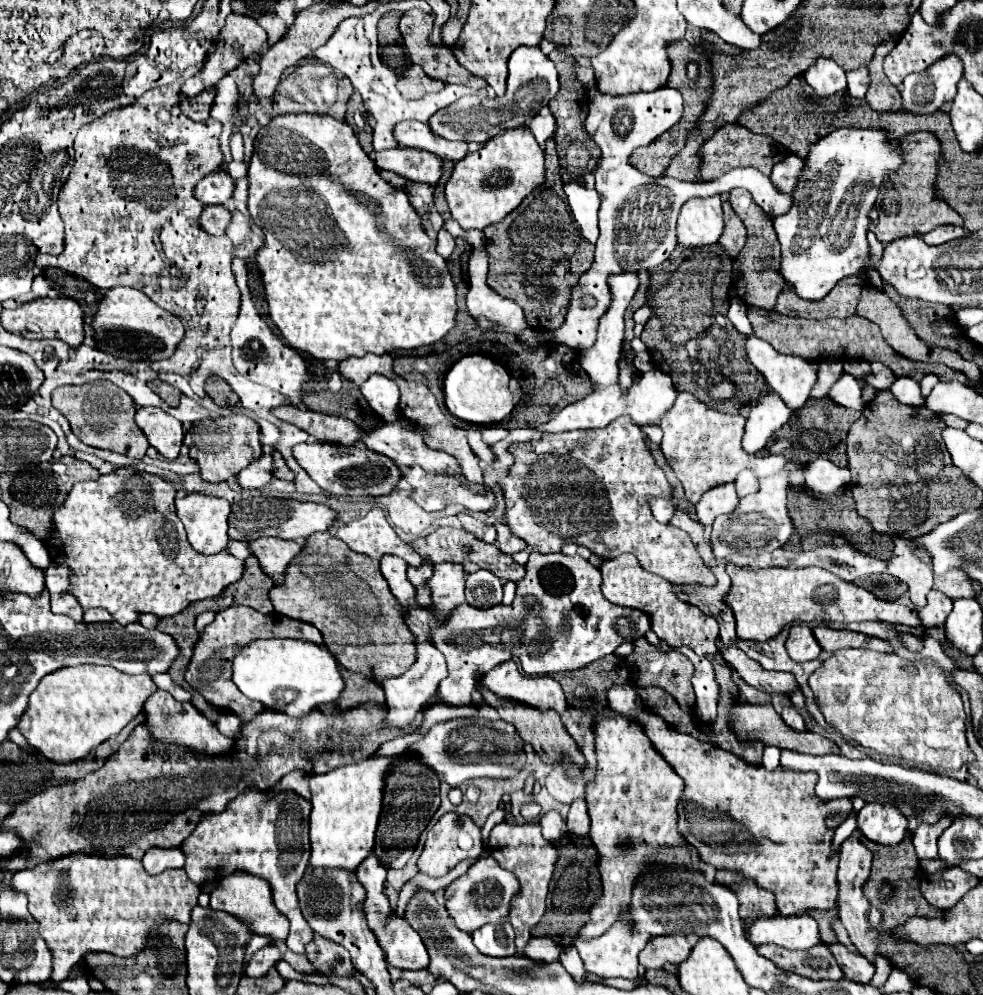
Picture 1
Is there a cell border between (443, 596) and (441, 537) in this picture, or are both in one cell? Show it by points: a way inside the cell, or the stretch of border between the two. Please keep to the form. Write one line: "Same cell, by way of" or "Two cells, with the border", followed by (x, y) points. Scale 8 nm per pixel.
Two cells, with the border (433, 564), (439, 564), (444, 562), (461, 564), (461, 567), (464, 567), (464, 570), (467, 572), (467, 574)

